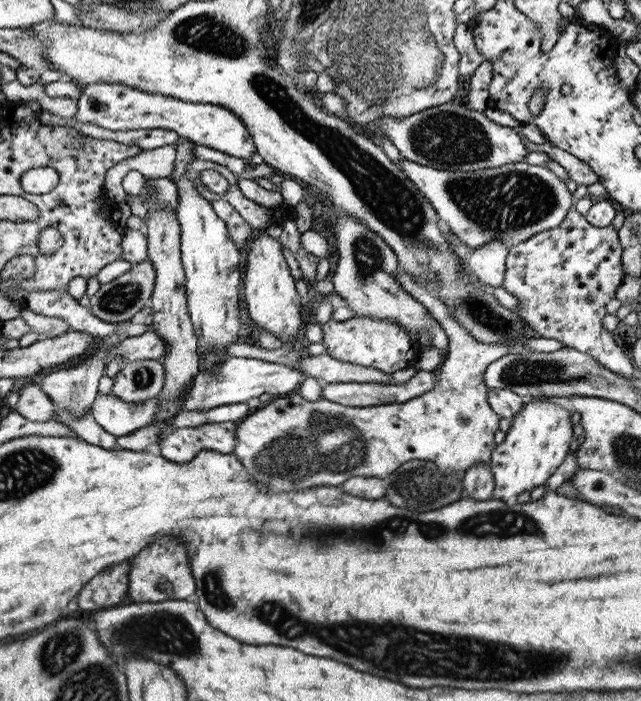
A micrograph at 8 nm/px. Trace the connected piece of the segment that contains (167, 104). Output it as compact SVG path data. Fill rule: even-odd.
M95 82L81 88L76 102L77 111L71 117L72 127L80 133L77 124L89 123L107 130L172 130L191 143L223 152L227 156L247 159L256 152L253 140L241 119L233 113L213 104L182 102L162 94L139 92L121 84Z

